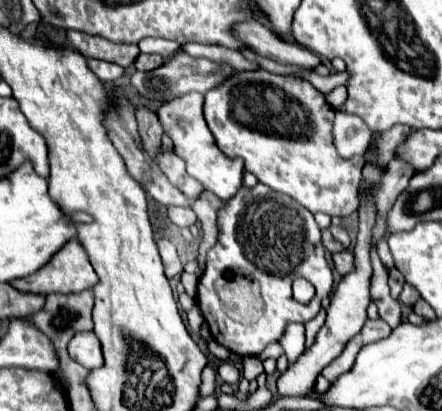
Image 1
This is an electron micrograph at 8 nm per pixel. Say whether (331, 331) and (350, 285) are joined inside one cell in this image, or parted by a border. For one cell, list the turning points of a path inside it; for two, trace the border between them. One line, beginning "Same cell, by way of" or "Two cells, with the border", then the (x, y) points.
Same cell, by way of (345, 308)

